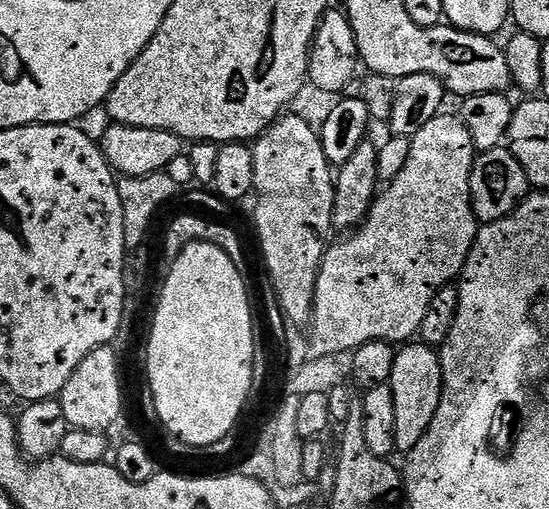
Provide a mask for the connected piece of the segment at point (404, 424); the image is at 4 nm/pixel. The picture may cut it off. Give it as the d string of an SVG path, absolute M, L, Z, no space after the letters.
M423 343L405 344L397 352L394 359L394 371L390 384L394 395L394 443L396 444L396 453L407 455L414 447L418 447L418 439L422 439L422 435L426 435L430 423L434 423L438 403L442 403L442 367L440 366L439 352L433 346Z

